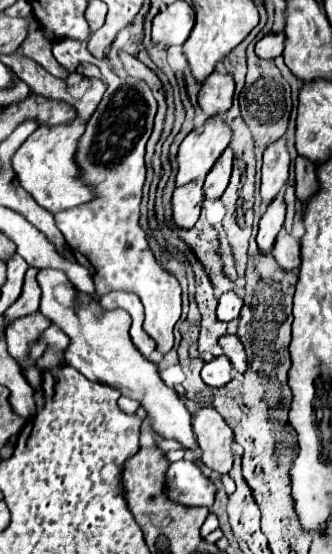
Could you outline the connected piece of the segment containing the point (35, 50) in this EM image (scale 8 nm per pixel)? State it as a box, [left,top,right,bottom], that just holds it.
[21,16,69,78]

